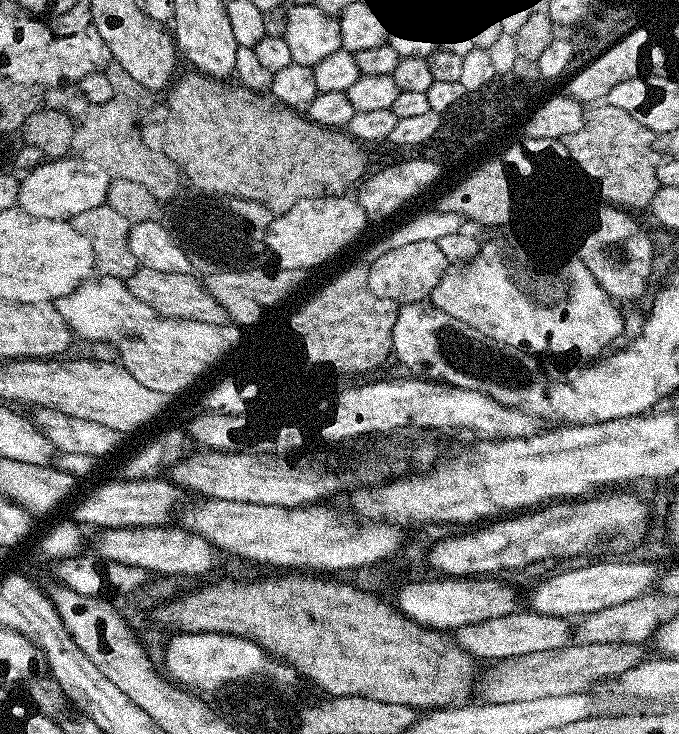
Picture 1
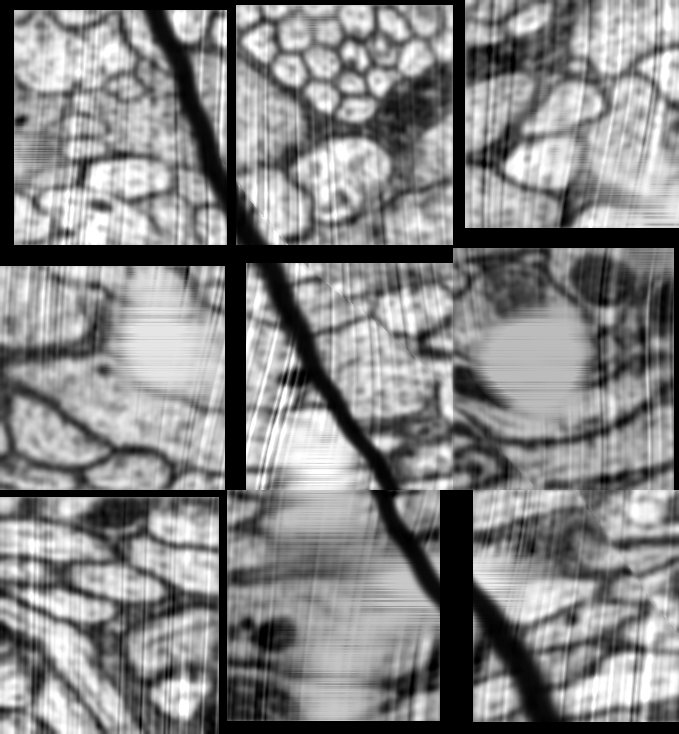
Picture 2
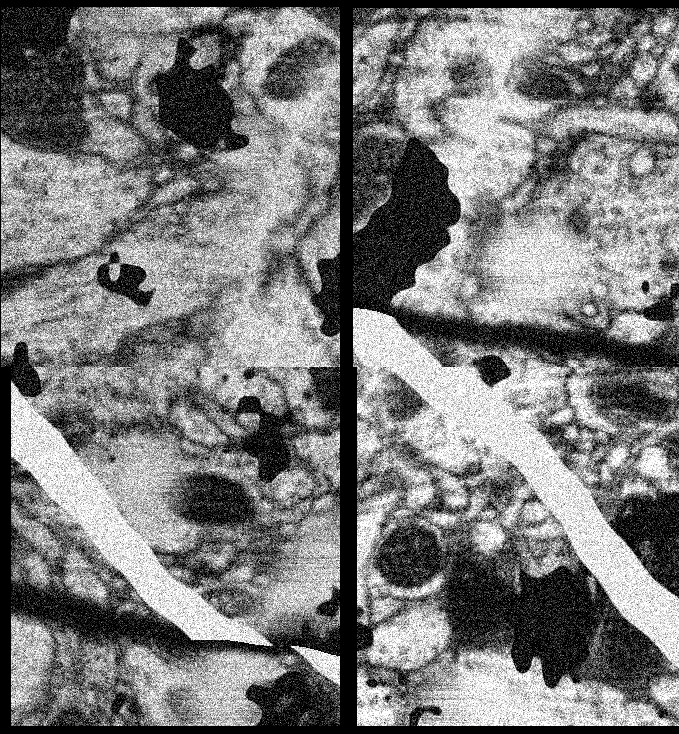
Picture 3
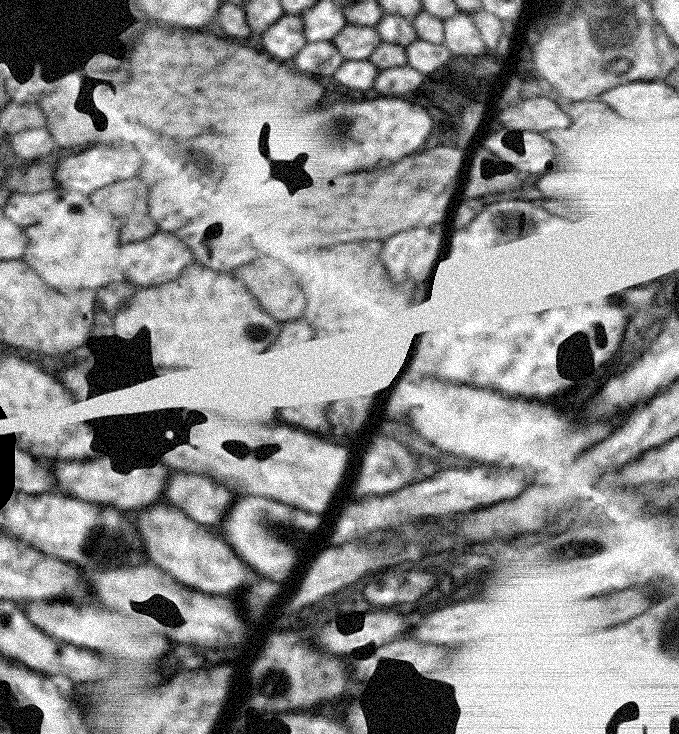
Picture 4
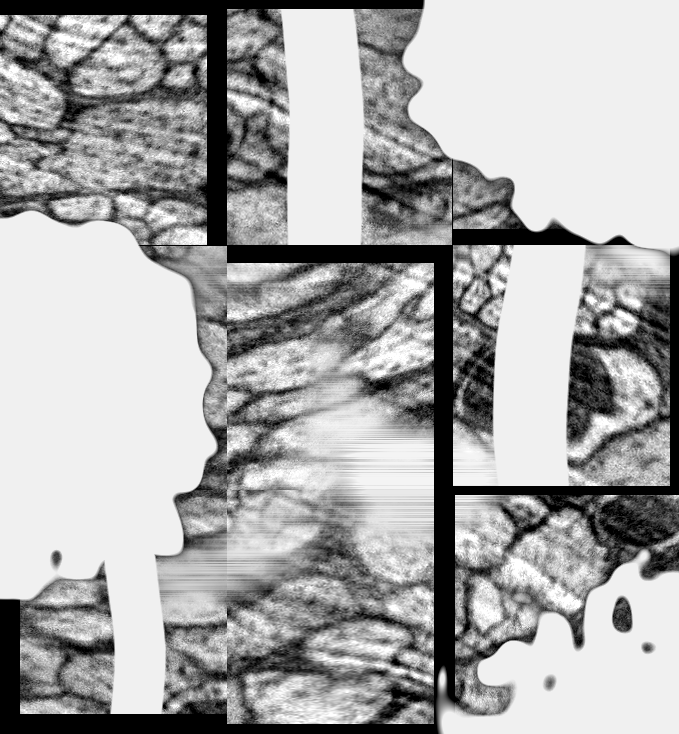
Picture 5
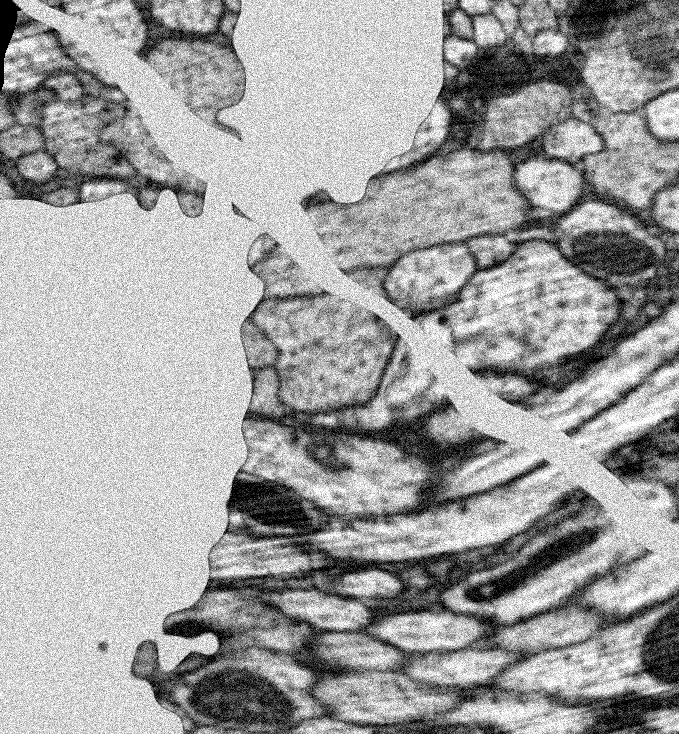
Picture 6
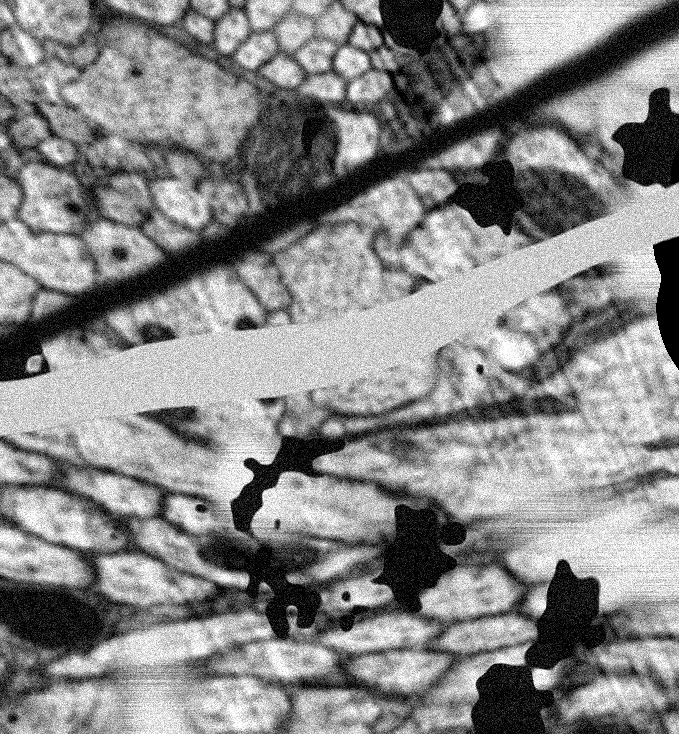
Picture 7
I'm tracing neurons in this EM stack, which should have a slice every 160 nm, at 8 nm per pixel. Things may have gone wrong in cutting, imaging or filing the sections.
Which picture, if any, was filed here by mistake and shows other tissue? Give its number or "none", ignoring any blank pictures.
3

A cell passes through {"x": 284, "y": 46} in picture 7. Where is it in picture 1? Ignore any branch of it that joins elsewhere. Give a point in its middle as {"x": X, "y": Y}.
{"x": 338, "y": 75}

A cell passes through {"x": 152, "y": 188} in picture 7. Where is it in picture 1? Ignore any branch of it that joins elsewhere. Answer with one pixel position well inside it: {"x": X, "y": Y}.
{"x": 59, "y": 190}

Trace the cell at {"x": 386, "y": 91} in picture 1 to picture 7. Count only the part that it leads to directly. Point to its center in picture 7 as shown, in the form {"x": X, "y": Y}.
{"x": 317, "y": 55}

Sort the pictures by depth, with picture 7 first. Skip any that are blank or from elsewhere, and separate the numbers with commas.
7, 5, 6, 4, 2, 1

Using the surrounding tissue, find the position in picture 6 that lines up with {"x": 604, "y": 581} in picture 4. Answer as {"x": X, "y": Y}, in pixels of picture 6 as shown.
{"x": 605, "y": 574}

